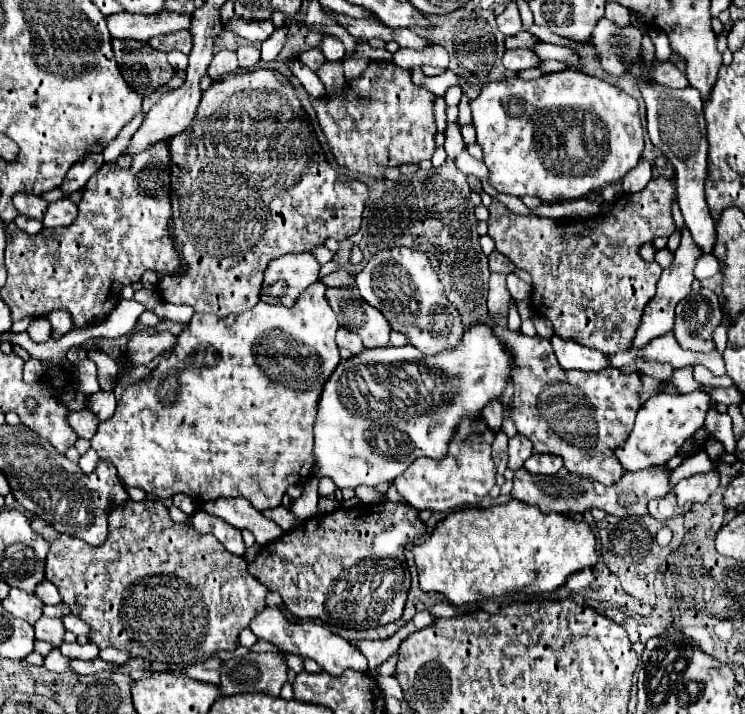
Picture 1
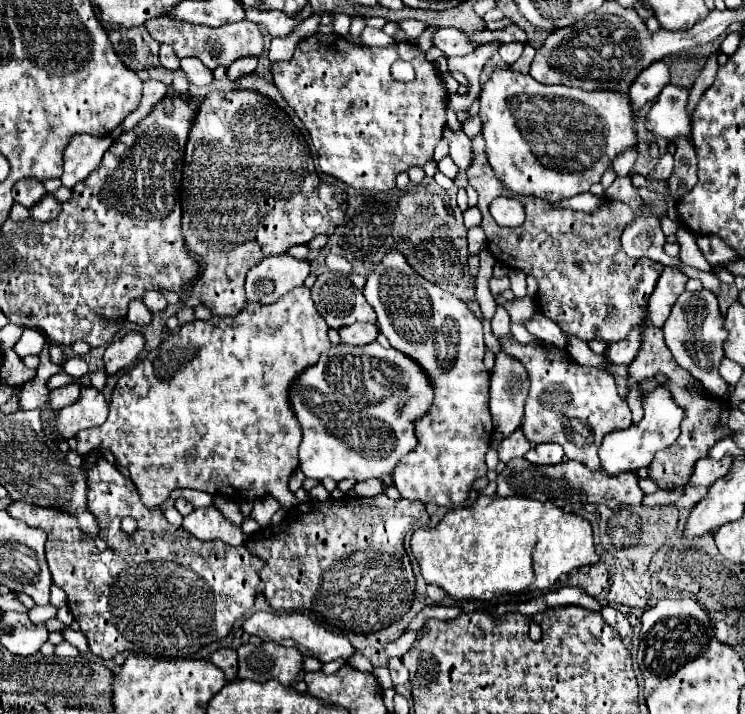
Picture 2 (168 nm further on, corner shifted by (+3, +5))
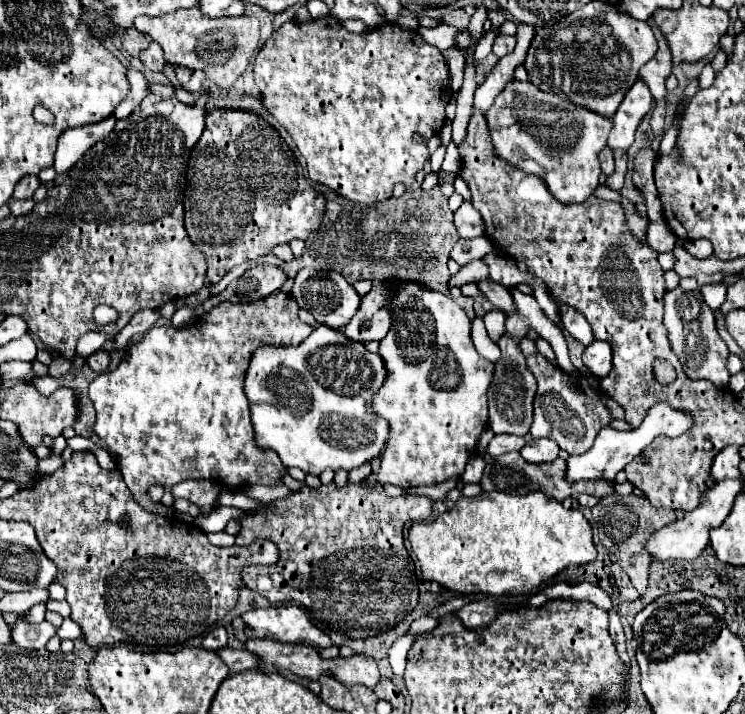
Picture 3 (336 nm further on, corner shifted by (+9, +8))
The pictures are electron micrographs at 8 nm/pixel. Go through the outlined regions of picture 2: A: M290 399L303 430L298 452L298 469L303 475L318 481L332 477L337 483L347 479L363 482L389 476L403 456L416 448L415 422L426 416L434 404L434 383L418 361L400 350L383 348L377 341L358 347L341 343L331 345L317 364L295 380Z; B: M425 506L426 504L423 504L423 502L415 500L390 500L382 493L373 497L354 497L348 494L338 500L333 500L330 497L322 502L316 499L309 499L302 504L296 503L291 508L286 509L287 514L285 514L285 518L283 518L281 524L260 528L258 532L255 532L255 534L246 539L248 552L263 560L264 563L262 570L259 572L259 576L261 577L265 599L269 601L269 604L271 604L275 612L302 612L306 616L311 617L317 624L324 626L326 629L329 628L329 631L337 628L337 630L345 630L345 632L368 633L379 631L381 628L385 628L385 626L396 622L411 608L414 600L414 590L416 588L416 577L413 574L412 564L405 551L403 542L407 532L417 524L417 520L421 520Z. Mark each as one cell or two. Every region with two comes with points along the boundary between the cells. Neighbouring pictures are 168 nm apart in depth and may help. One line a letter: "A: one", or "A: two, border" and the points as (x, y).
A: one
B: one

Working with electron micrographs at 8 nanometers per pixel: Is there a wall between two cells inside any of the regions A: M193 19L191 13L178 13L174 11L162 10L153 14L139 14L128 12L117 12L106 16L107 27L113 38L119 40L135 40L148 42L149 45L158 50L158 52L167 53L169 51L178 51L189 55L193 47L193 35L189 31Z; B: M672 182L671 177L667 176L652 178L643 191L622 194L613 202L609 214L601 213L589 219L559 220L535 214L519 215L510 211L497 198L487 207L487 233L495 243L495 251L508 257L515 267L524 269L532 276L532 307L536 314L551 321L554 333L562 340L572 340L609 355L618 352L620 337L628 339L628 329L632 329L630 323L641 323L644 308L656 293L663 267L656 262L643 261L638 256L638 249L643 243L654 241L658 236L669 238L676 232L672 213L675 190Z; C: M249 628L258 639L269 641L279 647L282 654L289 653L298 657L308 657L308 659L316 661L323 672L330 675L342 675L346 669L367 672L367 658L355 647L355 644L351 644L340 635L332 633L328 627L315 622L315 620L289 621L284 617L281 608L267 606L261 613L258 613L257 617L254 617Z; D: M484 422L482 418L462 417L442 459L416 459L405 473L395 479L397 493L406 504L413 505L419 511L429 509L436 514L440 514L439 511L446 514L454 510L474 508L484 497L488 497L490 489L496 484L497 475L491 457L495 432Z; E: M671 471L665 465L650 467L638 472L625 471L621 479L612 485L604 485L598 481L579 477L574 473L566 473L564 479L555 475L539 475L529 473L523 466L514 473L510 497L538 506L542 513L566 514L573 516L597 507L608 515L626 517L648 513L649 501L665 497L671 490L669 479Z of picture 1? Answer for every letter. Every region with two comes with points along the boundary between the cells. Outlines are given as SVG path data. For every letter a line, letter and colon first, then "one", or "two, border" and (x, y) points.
A: two, border (188, 30), (175, 30), (173, 32), (157, 34), (147, 41)
B: one
C: one
D: one
E: one

